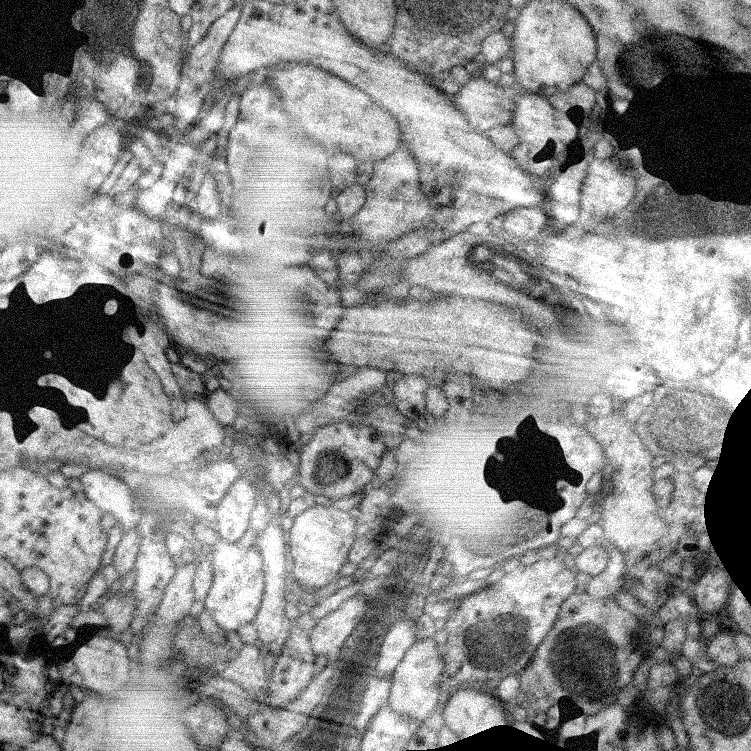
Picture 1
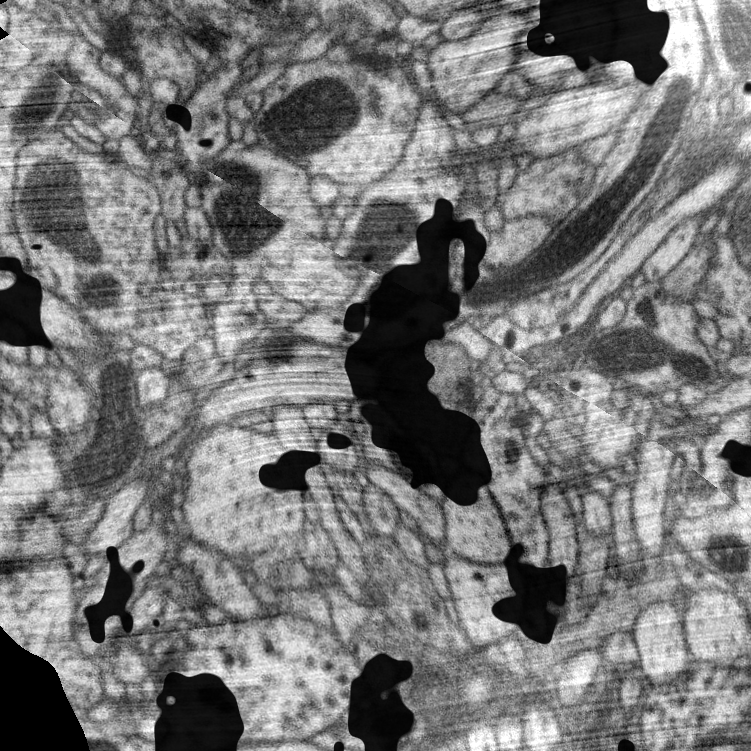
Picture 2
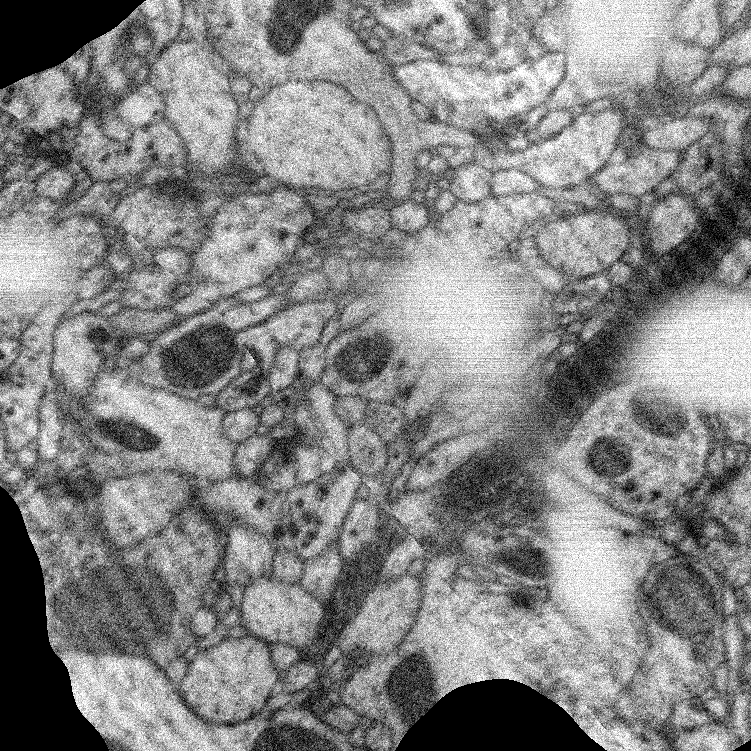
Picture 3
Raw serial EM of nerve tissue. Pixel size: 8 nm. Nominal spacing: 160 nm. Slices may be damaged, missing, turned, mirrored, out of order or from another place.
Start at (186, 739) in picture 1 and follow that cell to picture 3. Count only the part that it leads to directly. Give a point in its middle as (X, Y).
(699, 22)

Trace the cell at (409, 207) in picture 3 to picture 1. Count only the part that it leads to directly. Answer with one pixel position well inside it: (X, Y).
(221, 404)

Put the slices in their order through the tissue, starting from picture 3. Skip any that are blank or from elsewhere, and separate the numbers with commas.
3, 1, 2

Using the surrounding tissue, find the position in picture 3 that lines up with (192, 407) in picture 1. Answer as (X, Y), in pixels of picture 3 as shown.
(387, 200)

